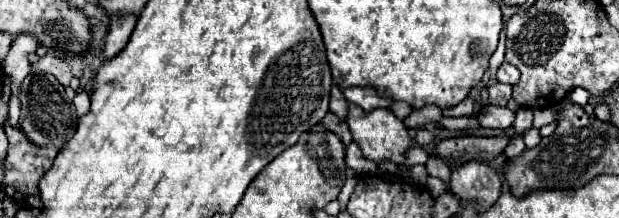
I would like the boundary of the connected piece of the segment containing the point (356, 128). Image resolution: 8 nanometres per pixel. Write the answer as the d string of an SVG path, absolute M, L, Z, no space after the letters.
M350 104L348 110L348 128L354 136L354 142L360 146L364 158L374 160L374 162L394 162L394 164L404 164L406 162L406 152L412 148L412 138L404 126L402 120L398 120L390 110L382 108L382 112L364 112L360 106Z

